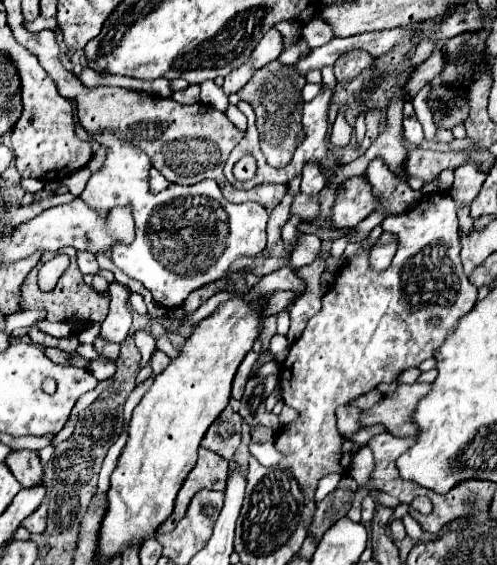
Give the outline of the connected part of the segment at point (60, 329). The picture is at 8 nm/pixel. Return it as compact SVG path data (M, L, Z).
M46 322L46 332L52 336L58 336L58 338L72 336L72 328L68 322Z

